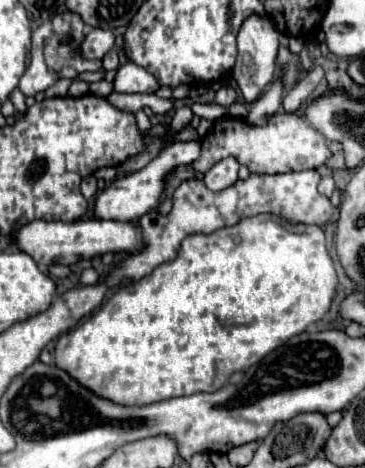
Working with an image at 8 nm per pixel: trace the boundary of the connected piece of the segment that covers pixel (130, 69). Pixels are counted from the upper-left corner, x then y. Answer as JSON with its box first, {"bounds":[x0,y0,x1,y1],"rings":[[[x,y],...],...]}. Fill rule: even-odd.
{"bounds":[115,62,159,94],"rings":[[[127,62],[119,66],[117,78],[115,78],[115,92],[143,92],[143,94],[153,94],[159,90],[159,80],[147,72],[145,68]]]}

